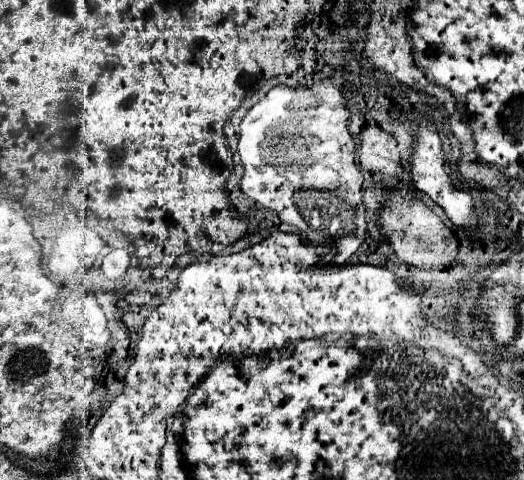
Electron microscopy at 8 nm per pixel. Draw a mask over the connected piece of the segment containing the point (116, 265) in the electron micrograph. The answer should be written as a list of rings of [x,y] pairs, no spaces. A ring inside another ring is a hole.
[[[115,249],[111,251],[103,263],[101,263],[101,269],[105,271],[105,275],[109,279],[115,279],[115,277],[121,277],[129,267],[129,253],[125,249]]]

